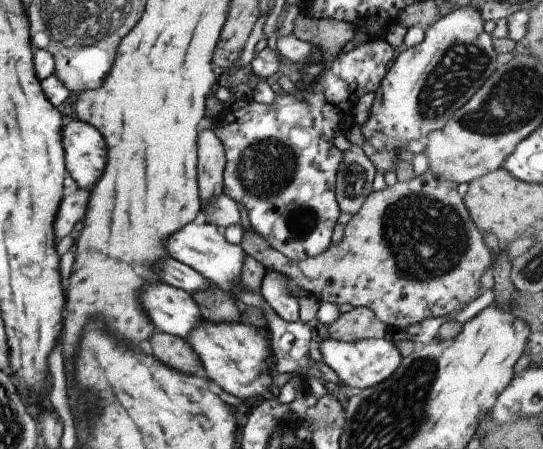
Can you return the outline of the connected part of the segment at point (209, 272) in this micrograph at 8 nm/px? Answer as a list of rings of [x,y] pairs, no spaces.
[[[197,219],[197,223],[191,222],[187,227],[173,233],[167,239],[165,249],[171,257],[175,257],[183,265],[187,265],[193,271],[201,274],[208,281],[211,281],[215,287],[219,287],[223,293],[230,294],[233,283],[240,276],[245,255],[240,244],[227,243],[222,236],[222,232],[217,231],[217,229],[218,227],[214,224],[206,224],[203,220]]]

